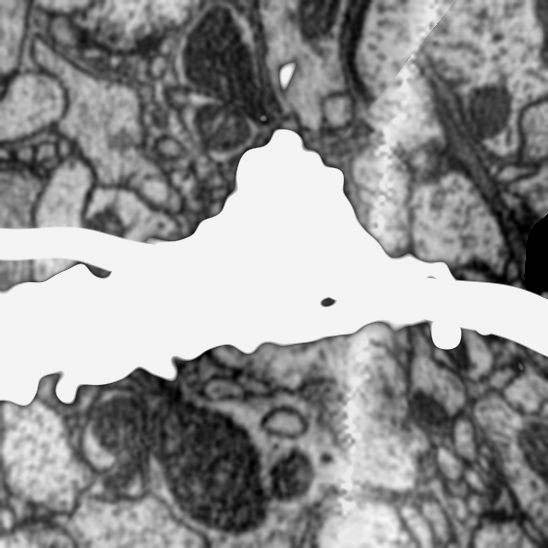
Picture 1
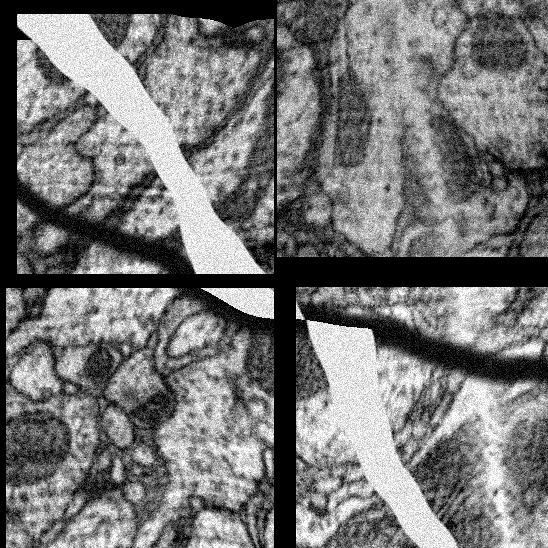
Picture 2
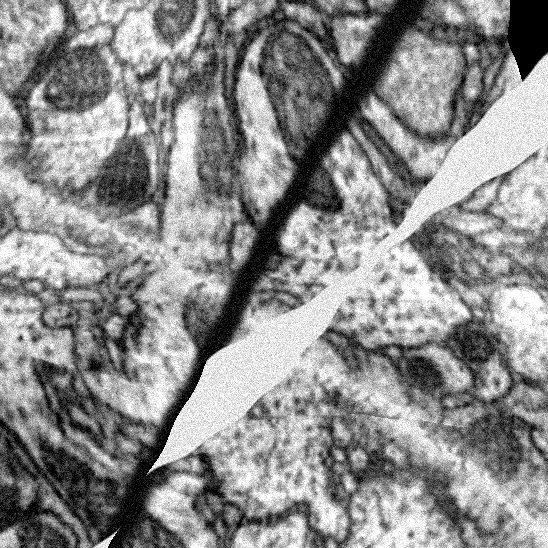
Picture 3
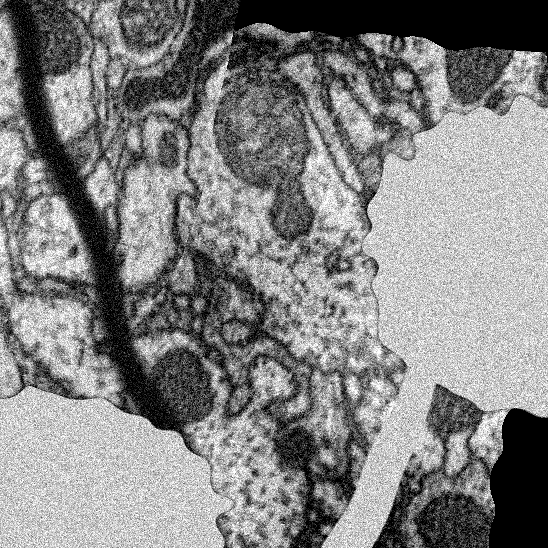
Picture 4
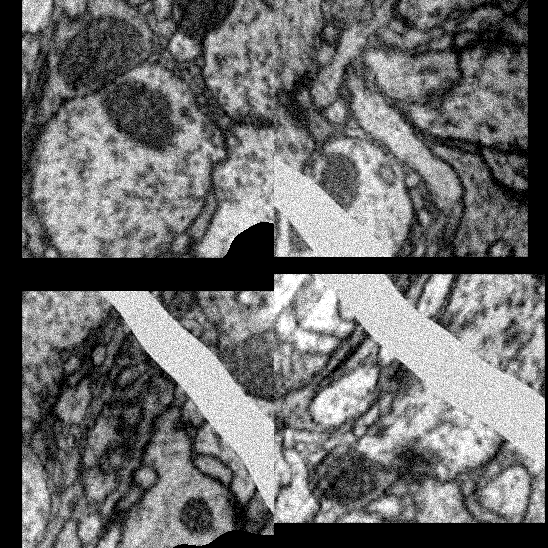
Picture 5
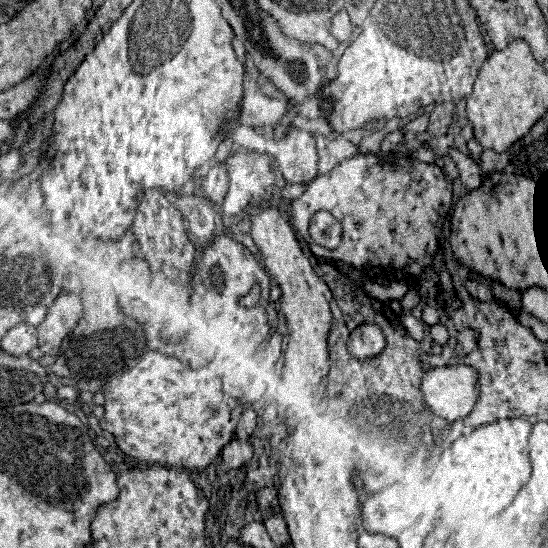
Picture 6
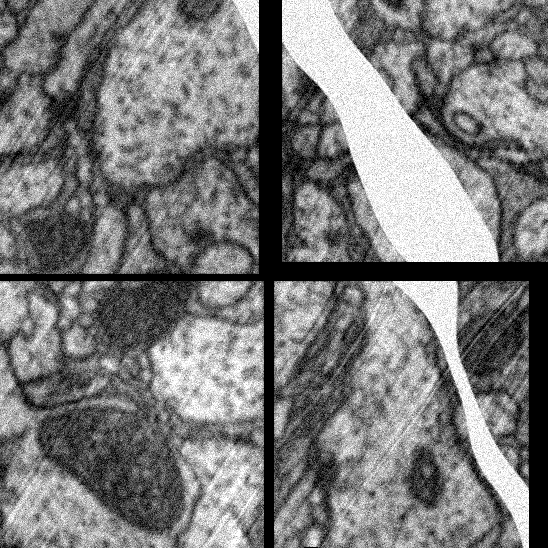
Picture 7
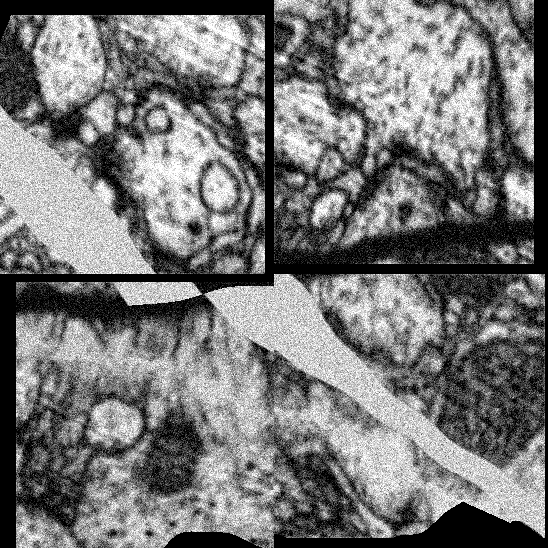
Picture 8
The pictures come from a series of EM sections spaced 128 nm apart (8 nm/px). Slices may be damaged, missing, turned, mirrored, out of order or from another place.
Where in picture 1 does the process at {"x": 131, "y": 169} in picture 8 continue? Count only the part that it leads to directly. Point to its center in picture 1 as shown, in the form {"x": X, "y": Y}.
{"x": 169, "y": 149}

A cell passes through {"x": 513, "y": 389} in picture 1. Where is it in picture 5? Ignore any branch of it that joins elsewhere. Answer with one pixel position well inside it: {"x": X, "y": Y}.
{"x": 338, "y": 477}

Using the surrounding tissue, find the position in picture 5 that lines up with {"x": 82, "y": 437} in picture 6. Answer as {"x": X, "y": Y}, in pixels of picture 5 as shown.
{"x": 190, "y": 97}

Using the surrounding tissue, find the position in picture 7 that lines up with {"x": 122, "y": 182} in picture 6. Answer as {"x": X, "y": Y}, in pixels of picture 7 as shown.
{"x": 177, "y": 152}

